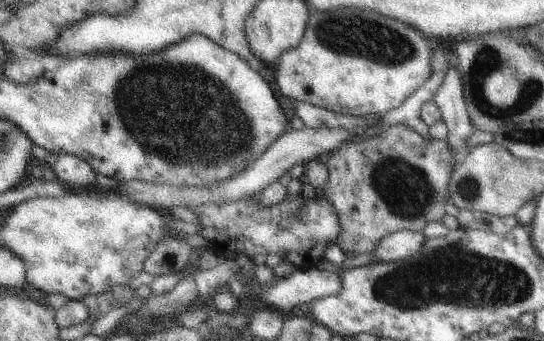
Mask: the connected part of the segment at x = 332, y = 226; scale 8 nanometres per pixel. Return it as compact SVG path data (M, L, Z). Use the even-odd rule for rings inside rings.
M262 192L250 199L243 199L224 205L201 205L193 210L200 218L203 228L200 233L207 241L214 241L214 230L228 232L230 238L237 242L238 252L252 259L258 254L269 255L276 253L283 259L297 266L297 269L311 269L324 258L324 252L330 244L335 242L339 234L339 221L330 202L316 196L310 202L304 201L302 194L298 198L286 196L283 202L264 209L258 205L258 198Z

